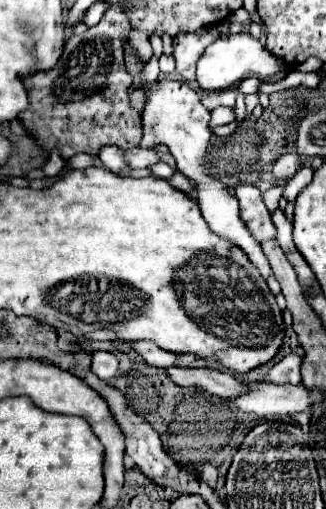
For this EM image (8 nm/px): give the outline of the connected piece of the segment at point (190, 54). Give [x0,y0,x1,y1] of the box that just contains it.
[175,25,219,81]

